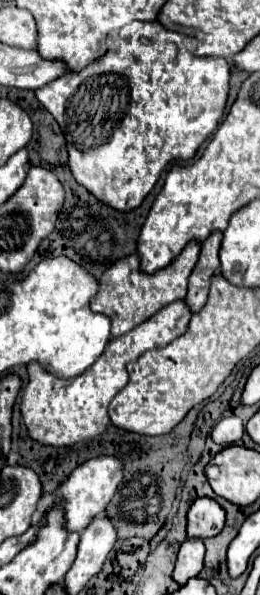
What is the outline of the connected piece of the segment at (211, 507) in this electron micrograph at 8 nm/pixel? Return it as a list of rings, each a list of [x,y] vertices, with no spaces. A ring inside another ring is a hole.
[[[200,497],[188,511],[188,537],[206,539],[222,531],[226,523],[226,511],[210,497]]]

